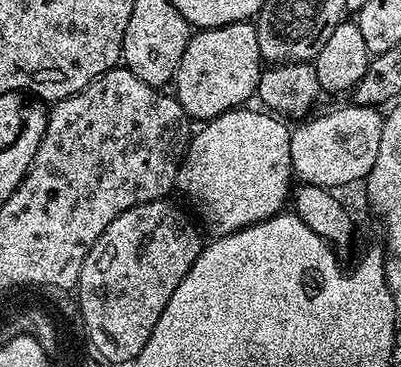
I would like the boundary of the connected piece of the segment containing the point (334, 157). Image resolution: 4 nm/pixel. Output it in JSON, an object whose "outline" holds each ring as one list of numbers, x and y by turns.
{"outline":[[349,103,313,119,300,122,291,131,292,172,303,183,328,189,340,189,355,181,362,182,376,163,384,116,374,106]]}

